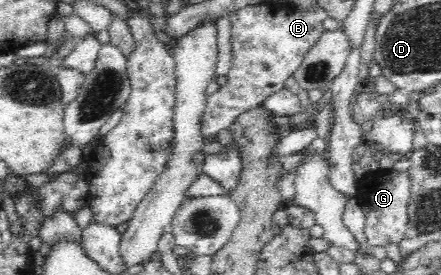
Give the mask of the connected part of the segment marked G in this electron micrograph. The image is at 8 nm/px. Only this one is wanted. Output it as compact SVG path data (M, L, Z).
M392 169L370 172L357 183L357 186L356 198L366 216L364 235L368 246L385 249L386 246L402 242L409 224L409 207L412 201L412 180L409 172L396 172Z

